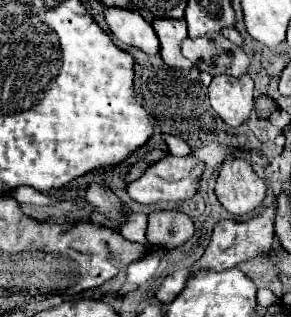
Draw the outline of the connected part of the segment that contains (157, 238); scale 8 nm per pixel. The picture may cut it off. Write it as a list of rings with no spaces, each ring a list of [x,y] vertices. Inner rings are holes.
[[[178,210],[154,212],[148,216],[146,240],[156,250],[174,250],[194,236],[192,220]]]

